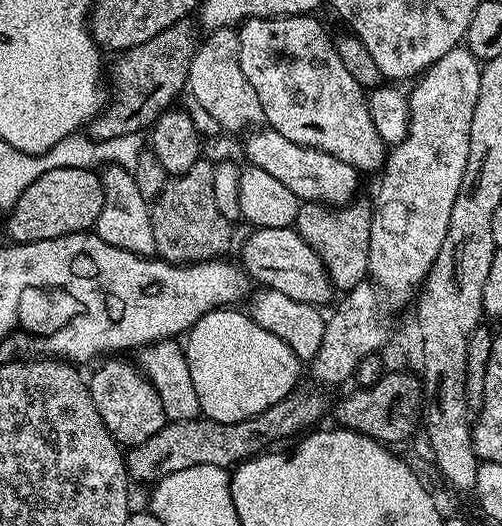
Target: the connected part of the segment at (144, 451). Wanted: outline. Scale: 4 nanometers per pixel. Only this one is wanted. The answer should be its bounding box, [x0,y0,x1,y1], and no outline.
[124,388,331,482]

